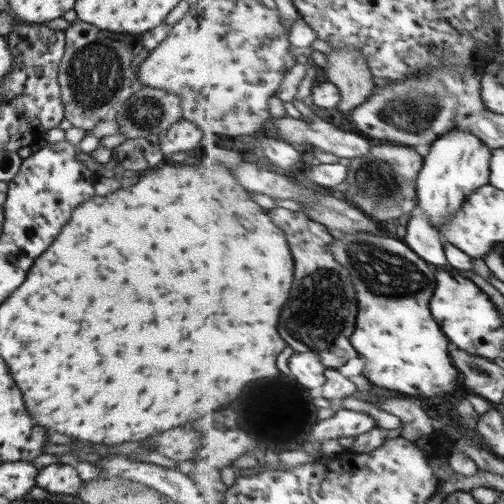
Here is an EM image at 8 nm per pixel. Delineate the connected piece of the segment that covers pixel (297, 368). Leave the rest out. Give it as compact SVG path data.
M295 352L295 356L289 360L289 366L295 378L307 388L319 392L327 382L325 372L328 368L325 367L317 352Z

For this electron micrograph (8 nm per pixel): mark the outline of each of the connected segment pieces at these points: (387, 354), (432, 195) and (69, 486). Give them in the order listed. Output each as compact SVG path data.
M389 229L388 234L366 230L353 234L332 233L336 240L332 253L351 272L359 294L359 328L351 336L351 342L365 360L365 376L369 382L403 392L408 397L435 398L455 392L459 370L451 362L449 338L431 314L437 268Z
M459 129L441 135L431 144L430 152L424 153L424 168L417 179L418 206L440 230L444 244L448 240L442 230L448 225L449 218L460 211L468 196L490 184L492 156L492 148L480 136Z
M51 463L37 471L35 482L39 488L53 494L76 495L81 483L75 468L69 464Z

